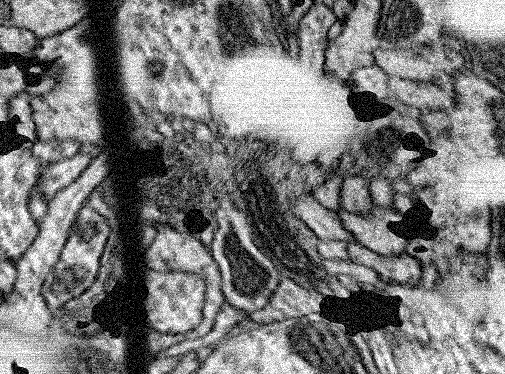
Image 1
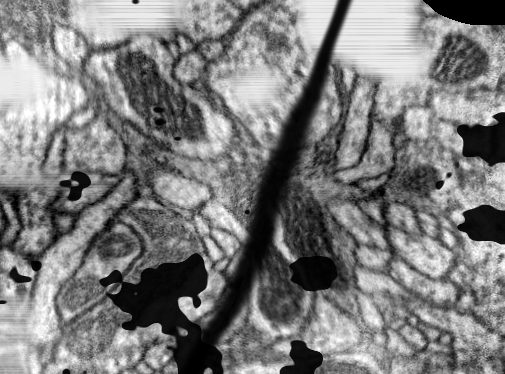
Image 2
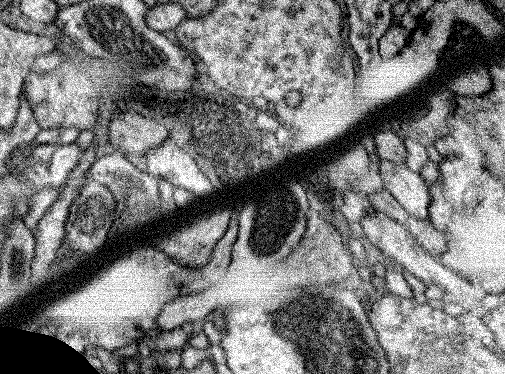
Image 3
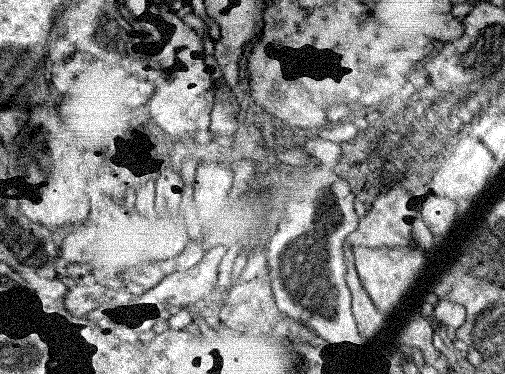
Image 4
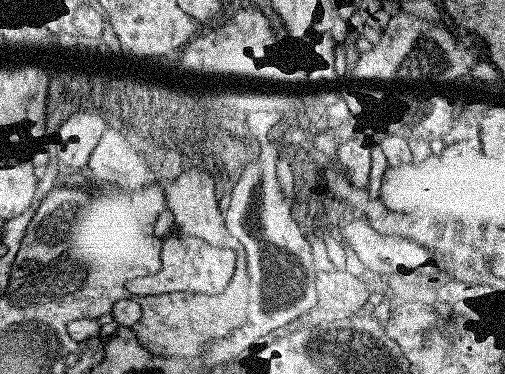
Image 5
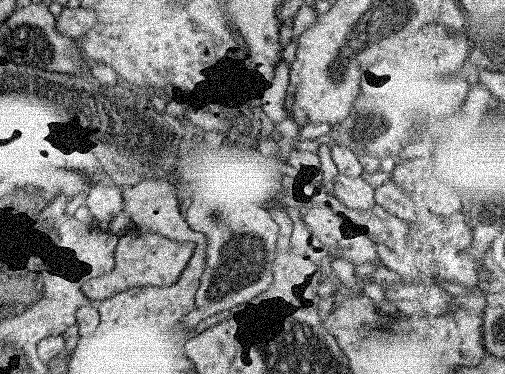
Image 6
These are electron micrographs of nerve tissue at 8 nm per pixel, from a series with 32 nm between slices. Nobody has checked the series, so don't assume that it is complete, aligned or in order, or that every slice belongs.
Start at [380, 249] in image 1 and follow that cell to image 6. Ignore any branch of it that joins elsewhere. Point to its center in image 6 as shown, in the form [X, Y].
[355, 193]

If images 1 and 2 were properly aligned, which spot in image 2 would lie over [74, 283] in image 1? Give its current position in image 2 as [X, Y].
[88, 298]

